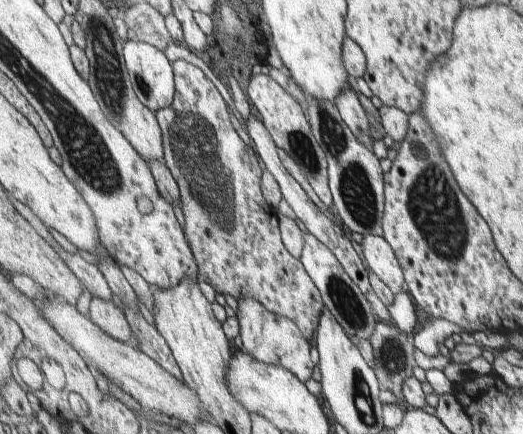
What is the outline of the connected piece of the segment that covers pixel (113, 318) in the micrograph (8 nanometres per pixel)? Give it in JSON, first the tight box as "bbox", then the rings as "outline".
{"bbox":[88,297,131,343],"outline":[[[94,297],[90,301],[88,316],[111,337],[128,343],[129,337],[131,337],[131,327],[129,327],[129,321],[123,311],[124,309],[117,305],[115,298],[99,299]]]}

